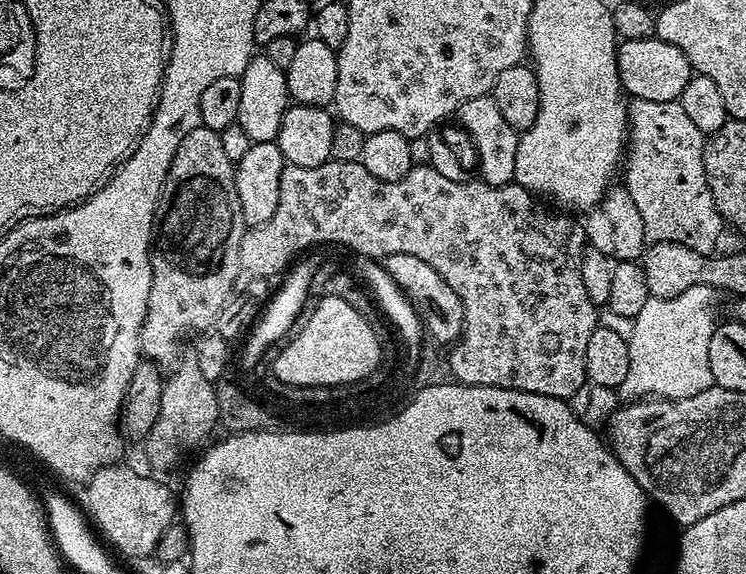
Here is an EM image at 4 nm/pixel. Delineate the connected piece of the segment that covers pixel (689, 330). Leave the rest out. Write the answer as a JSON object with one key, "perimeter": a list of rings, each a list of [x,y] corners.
{"perimeter":[[[696,285],[677,294],[674,298],[651,297],[638,310],[638,314],[631,321],[632,336],[627,337],[630,350],[630,371],[626,374],[626,382],[622,382],[618,389],[624,398],[663,398],[677,400],[690,398],[694,394],[702,394],[702,390],[713,387],[710,374],[710,338],[716,329],[716,289],[708,285]]]}

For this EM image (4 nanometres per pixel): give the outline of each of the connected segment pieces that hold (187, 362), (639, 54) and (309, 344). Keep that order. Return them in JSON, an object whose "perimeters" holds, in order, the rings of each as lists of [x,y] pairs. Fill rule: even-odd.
{"perimeters":[[[[195,354],[181,355],[171,372],[172,377],[167,377],[162,390],[158,422],[154,422],[154,426],[142,441],[144,456],[153,468],[149,469],[156,474],[164,474],[160,472],[174,467],[187,452],[195,453],[201,446],[207,445],[210,440],[208,435],[215,428],[217,430],[220,418],[216,385],[202,375],[202,370],[198,370],[198,358]]],[[[647,36],[637,40],[620,40],[616,49],[616,65],[621,89],[632,100],[650,102],[670,102],[679,100],[682,90],[686,90],[686,82],[694,75],[692,64],[670,42]]],[[[321,295],[319,299],[304,329],[270,364],[271,375],[280,372],[277,379],[284,376],[283,383],[296,380],[296,385],[328,384],[328,380],[353,380],[356,376],[364,376],[364,372],[372,369],[372,364],[379,362],[380,336],[372,323],[362,318],[350,302],[342,302],[342,298]]]]}

